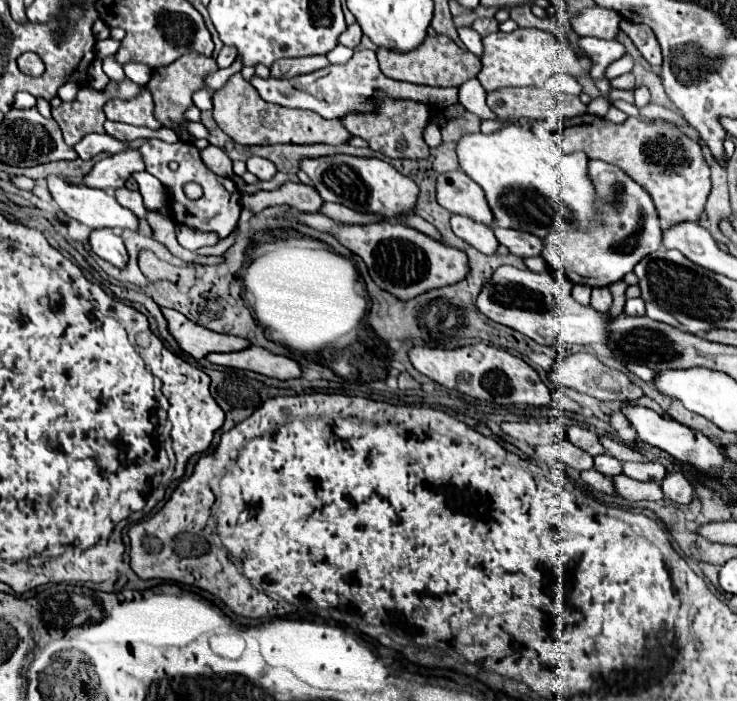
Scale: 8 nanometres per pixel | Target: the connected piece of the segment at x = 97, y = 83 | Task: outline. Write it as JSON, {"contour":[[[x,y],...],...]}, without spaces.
{"contour":[[[97,58],[97,60],[91,64],[89,70],[91,70],[91,72],[89,72],[89,84],[91,84],[93,88],[97,88],[97,90],[103,90],[105,84],[107,84],[107,76],[105,76],[105,72],[101,70],[101,60]]]}

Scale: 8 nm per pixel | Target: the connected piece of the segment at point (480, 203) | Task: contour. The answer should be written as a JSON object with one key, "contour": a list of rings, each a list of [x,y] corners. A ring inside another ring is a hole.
{"contour":[[[445,172],[437,178],[437,202],[451,214],[469,216],[479,224],[495,226],[495,216],[483,196],[483,188],[465,172]]]}

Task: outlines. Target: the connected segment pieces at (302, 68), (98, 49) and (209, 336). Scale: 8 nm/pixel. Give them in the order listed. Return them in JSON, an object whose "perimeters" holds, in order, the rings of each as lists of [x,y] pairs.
{"perimeters":[[[[307,56],[307,58],[283,58],[271,66],[271,76],[275,78],[295,78],[311,74],[329,66],[327,56]]],[[[111,38],[97,40],[97,44],[95,44],[95,54],[97,54],[99,58],[105,58],[105,56],[111,56],[113,52],[117,52],[117,48],[119,48],[119,42],[115,42],[115,40],[111,40]]],[[[161,308],[163,316],[167,318],[169,332],[179,342],[183,352],[189,356],[201,360],[209,352],[239,352],[247,346],[251,346],[245,338],[235,338],[229,334],[217,334],[213,330],[207,330],[189,318],[185,318],[181,312],[171,308]]]]}

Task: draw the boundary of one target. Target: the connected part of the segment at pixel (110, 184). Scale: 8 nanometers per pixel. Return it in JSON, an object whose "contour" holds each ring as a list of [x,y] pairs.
{"contour":[[[127,150],[115,156],[109,156],[101,162],[97,162],[93,166],[93,170],[89,174],[85,174],[81,178],[83,186],[91,186],[91,188],[123,188],[127,178],[133,172],[145,170],[145,164],[139,156],[137,150]]]}

